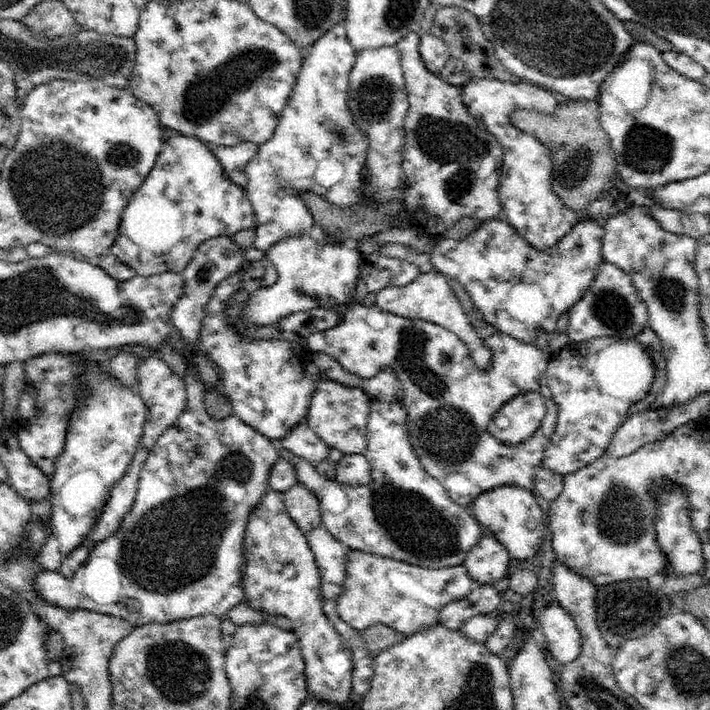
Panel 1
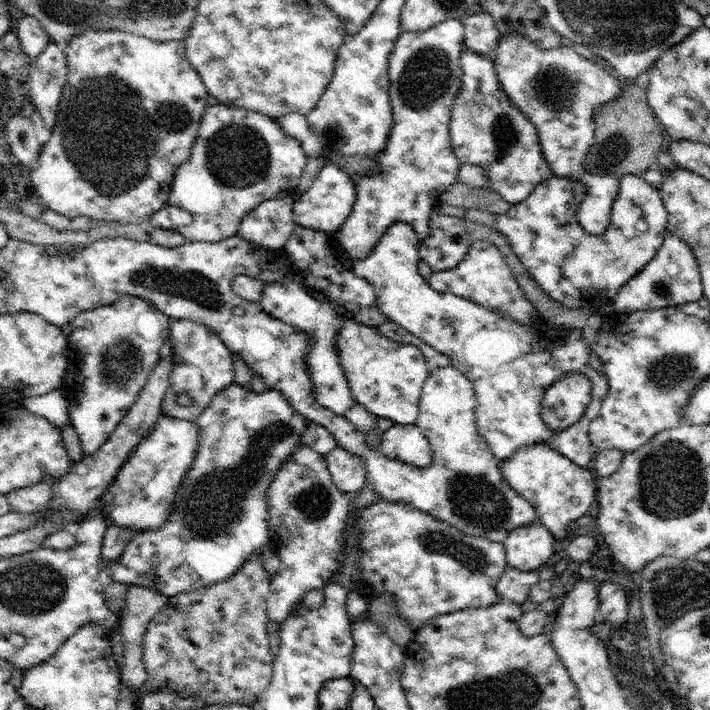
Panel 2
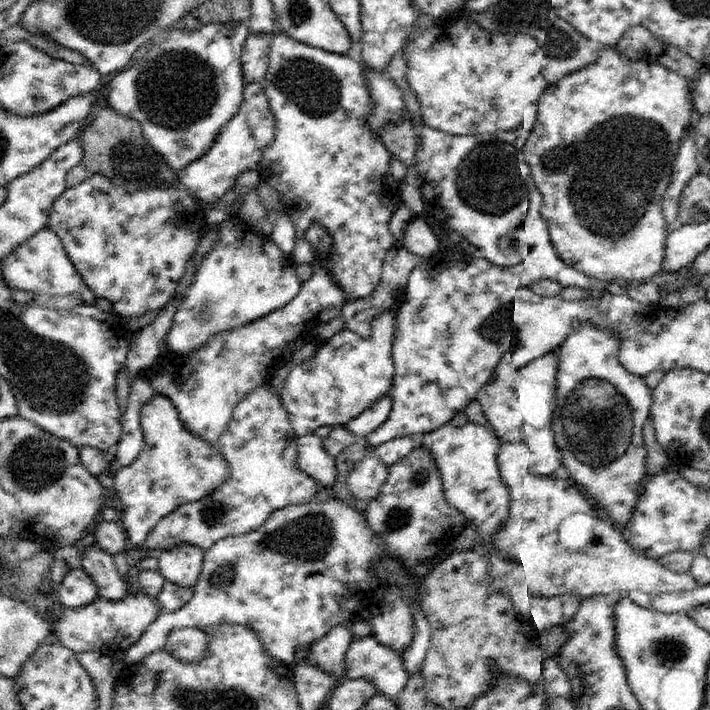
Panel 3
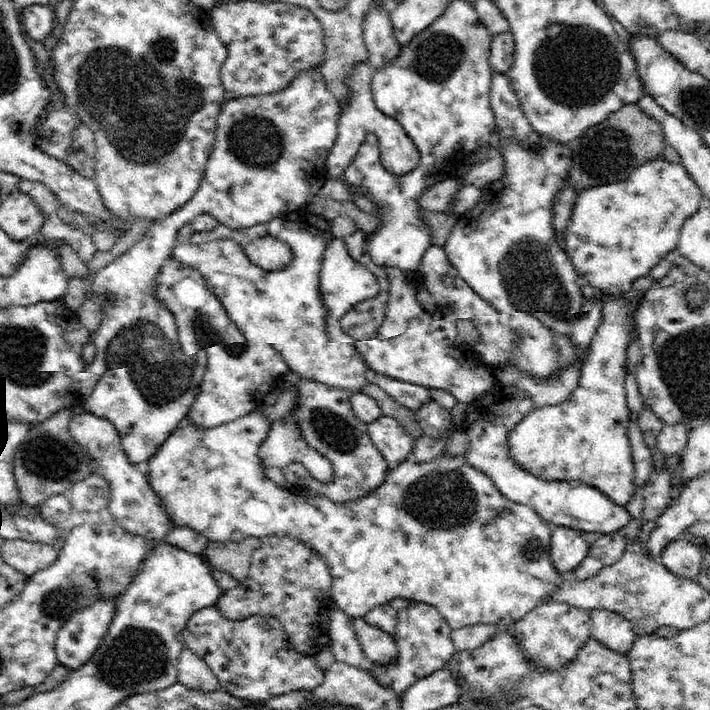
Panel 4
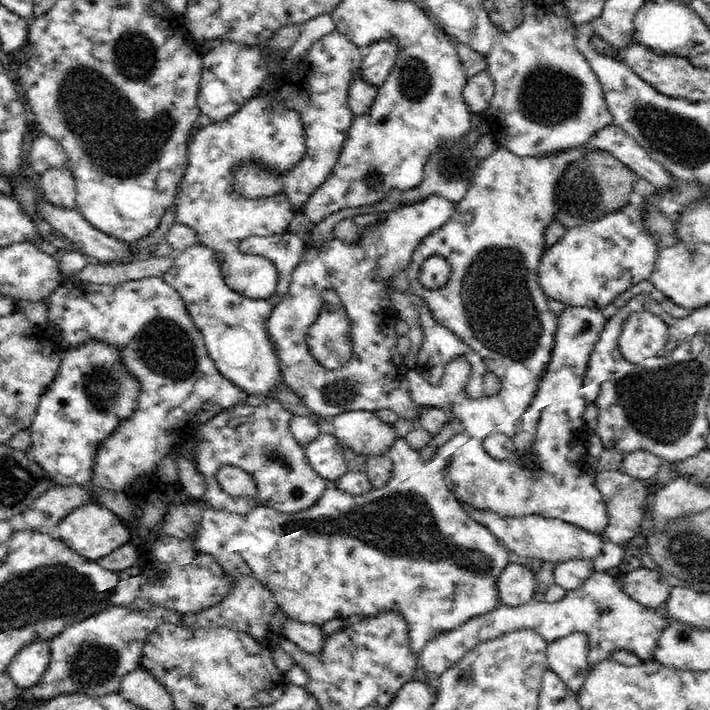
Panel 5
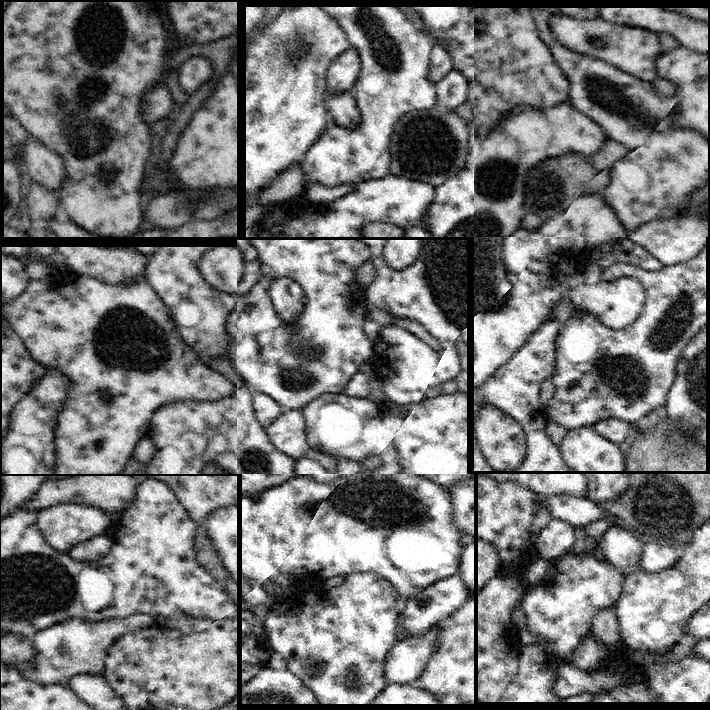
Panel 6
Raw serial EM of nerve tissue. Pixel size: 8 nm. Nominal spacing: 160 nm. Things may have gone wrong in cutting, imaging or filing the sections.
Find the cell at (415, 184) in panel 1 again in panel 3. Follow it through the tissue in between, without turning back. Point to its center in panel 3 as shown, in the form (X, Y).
(238, 145)

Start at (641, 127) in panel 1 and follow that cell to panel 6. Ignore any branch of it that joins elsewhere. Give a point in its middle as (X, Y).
(633, 49)

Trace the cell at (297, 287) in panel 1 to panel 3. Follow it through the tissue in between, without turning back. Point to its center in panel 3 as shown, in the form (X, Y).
(205, 386)

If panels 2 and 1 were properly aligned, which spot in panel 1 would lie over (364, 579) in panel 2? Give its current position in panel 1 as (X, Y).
(322, 612)

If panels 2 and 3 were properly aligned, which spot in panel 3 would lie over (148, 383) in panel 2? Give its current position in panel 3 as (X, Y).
(565, 434)

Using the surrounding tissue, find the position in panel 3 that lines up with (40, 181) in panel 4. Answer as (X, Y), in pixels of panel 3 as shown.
(706, 250)

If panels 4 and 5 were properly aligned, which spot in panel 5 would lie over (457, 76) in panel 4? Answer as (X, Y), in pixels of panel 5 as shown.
(431, 101)

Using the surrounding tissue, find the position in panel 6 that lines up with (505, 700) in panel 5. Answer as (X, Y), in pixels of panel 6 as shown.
(483, 662)

